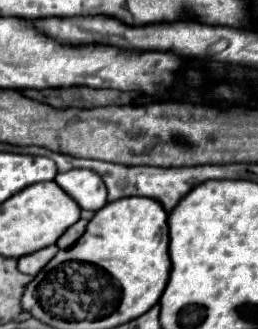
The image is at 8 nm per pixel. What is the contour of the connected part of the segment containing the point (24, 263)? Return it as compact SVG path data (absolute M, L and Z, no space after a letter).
M47 246L47 248L39 250L39 252L33 252L33 254L29 254L29 256L23 256L23 258L19 258L19 270L21 270L23 274L37 276L57 252L59 252L57 246Z

